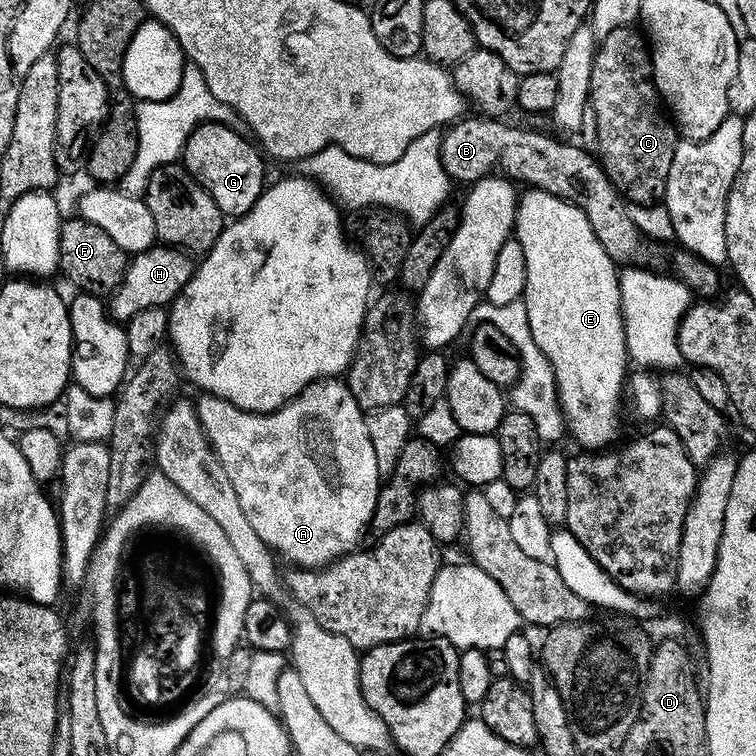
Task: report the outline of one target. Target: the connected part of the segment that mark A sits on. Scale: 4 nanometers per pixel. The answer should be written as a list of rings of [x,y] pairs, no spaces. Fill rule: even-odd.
[[[325,378],[315,380],[312,384],[307,384],[295,398],[276,408],[272,412],[247,412],[241,408],[234,407],[228,400],[223,400],[211,394],[204,394],[195,401],[196,413],[202,422],[205,432],[208,434],[208,440],[216,452],[216,456],[222,462],[234,490],[238,494],[238,502],[242,502],[242,510],[246,518],[250,518],[250,526],[258,530],[258,538],[266,542],[273,553],[285,556],[292,560],[293,565],[301,568],[322,568],[325,564],[331,564],[332,561],[348,555],[357,547],[360,535],[366,532],[371,525],[372,515],[378,502],[378,494],[382,479],[378,474],[377,455],[374,454],[373,443],[370,442],[369,431],[366,430],[366,412],[358,406],[354,394],[350,394],[347,383],[340,378]]]

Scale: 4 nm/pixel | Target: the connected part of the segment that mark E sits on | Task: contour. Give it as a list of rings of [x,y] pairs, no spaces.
[[[528,190],[525,196],[523,193],[519,197],[514,236],[522,242],[526,253],[526,290],[522,305],[528,315],[528,332],[532,335],[531,343],[542,350],[554,370],[567,435],[573,436],[581,449],[607,449],[619,441],[616,439],[620,436],[620,395],[625,395],[630,369],[624,341],[624,313],[620,311],[618,265],[602,250],[602,242],[598,242],[594,230],[590,230],[583,210],[549,192]]]

